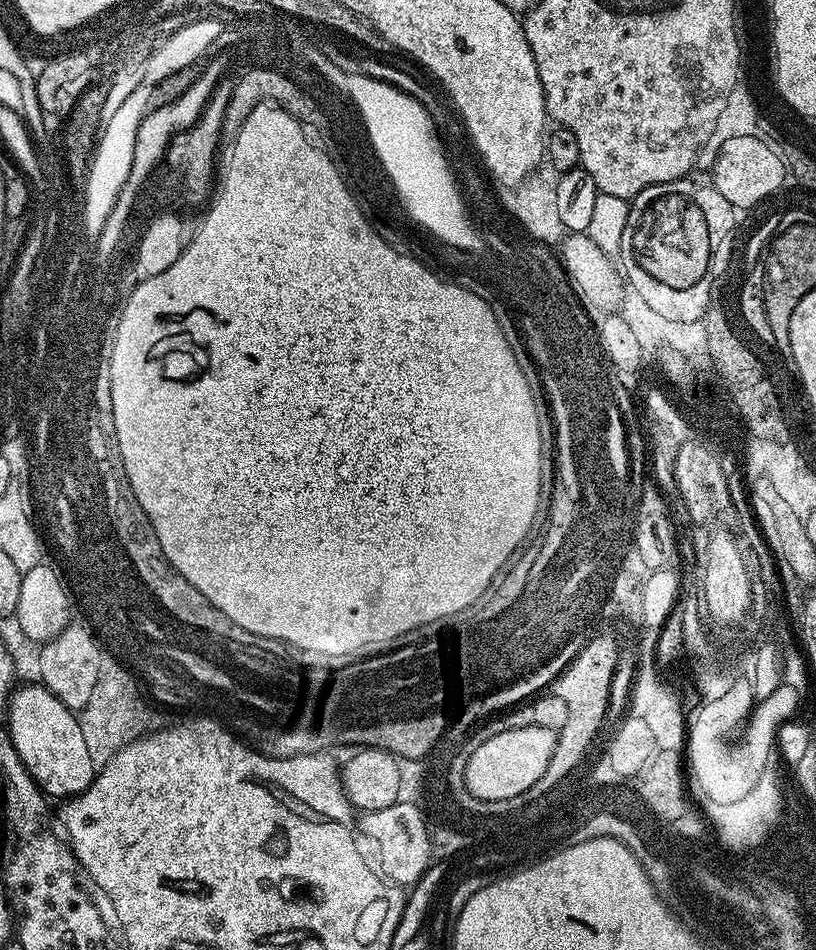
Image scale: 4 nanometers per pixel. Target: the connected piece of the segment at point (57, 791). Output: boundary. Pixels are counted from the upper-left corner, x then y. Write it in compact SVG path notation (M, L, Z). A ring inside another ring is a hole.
M39 682L17 687L6 709L6 727L12 736L14 750L22 758L26 770L36 779L45 796L55 798L79 796L96 779L96 768L86 750L86 738L82 738L82 726L77 713L67 708L50 689Z

